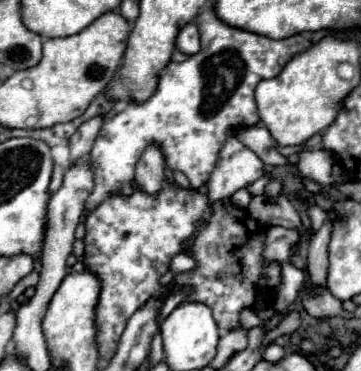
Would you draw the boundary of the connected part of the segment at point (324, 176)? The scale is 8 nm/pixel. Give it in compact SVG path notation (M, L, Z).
M324 148L302 150L300 160L298 160L298 170L302 176L312 178L318 184L322 184L322 192L328 194L328 186L332 182L332 176L330 176L332 164L334 164L334 156L330 152L326 152Z

